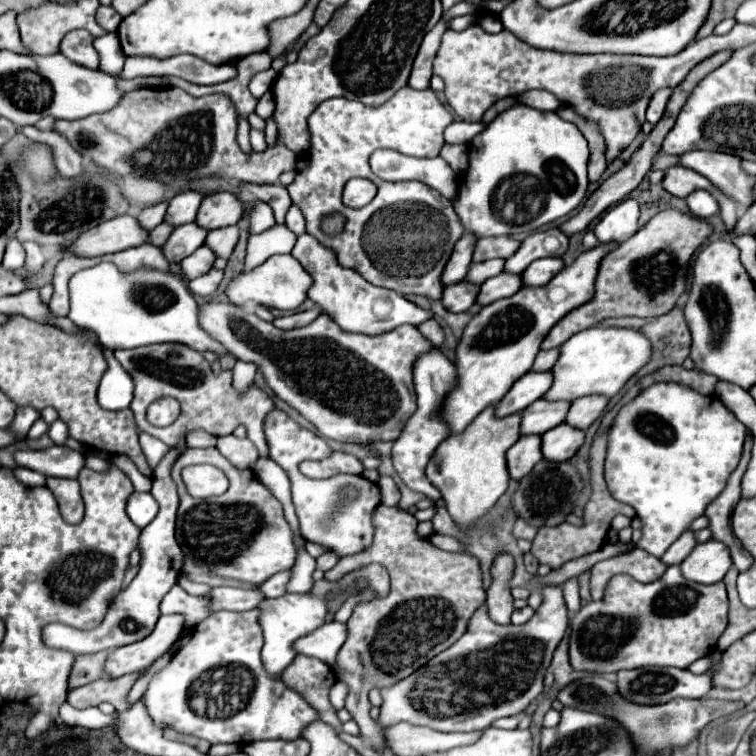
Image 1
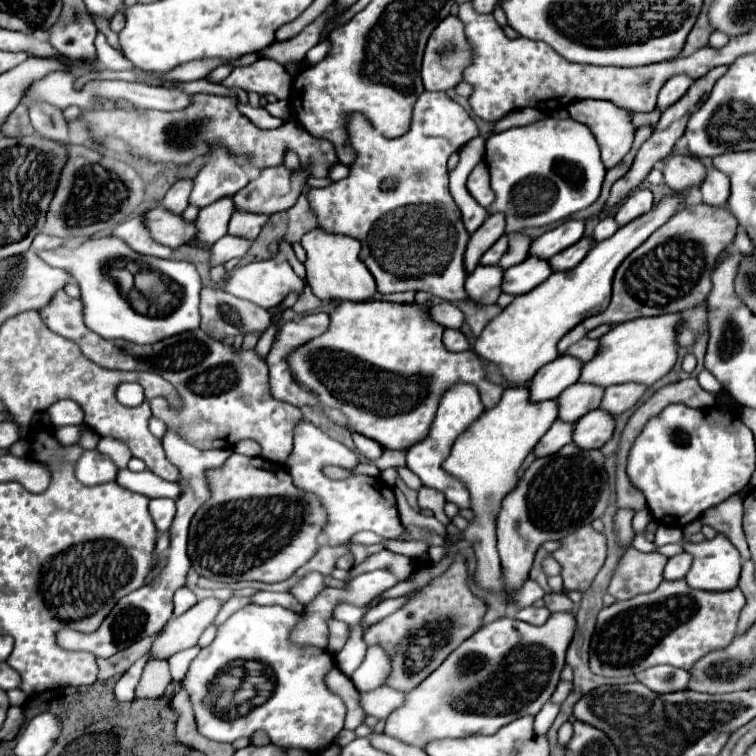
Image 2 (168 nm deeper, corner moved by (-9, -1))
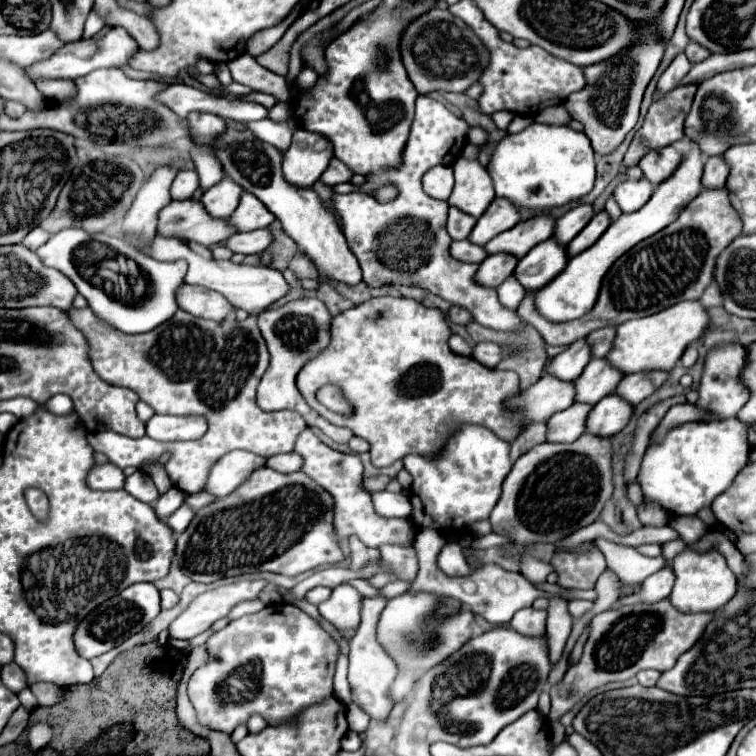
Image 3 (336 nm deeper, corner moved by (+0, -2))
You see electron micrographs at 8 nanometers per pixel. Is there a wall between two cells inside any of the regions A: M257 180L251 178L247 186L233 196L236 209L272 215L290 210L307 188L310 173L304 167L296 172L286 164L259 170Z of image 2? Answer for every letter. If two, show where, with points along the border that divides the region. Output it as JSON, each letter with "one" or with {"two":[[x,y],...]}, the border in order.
{"A":"one"}

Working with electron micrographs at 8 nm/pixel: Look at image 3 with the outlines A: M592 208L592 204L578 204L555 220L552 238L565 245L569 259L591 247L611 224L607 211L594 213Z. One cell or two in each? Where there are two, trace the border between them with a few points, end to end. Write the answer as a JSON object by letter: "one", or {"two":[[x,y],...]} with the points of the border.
{"A":{"two":[[595,213],[581,229],[566,245]]}}

